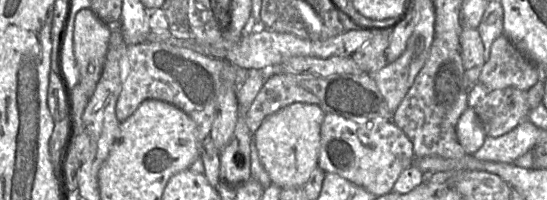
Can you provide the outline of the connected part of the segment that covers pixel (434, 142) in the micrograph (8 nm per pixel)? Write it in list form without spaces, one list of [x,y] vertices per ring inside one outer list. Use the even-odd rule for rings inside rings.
[[[434,36],[424,66],[392,119],[413,143],[415,159],[430,155],[443,158],[466,155],[458,141],[456,126],[461,114],[468,107],[468,93],[460,49],[449,48],[443,40]]]

